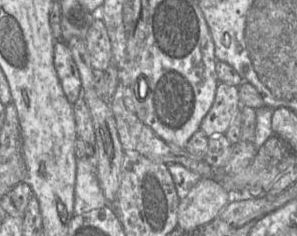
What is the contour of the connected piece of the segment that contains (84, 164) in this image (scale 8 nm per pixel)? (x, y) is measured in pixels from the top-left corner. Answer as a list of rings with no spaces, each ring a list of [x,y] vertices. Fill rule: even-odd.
[[[76,157],[74,216],[109,205],[99,185],[96,166],[86,157]]]

